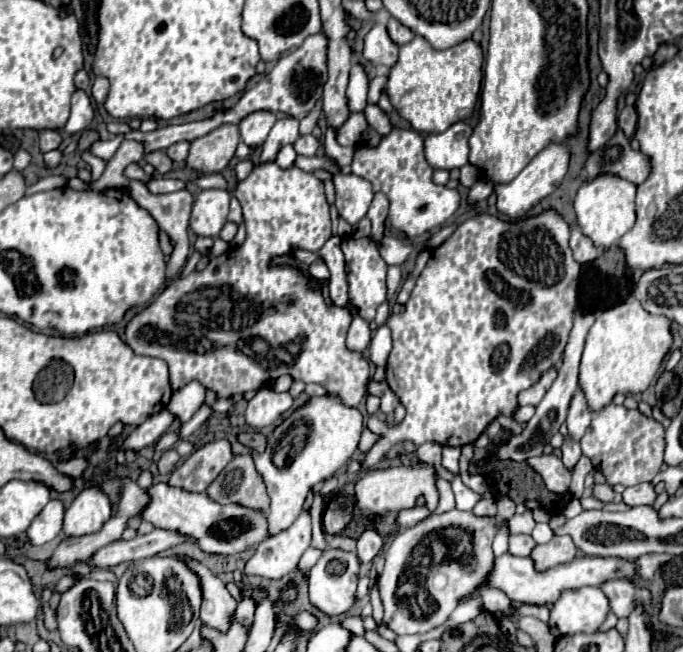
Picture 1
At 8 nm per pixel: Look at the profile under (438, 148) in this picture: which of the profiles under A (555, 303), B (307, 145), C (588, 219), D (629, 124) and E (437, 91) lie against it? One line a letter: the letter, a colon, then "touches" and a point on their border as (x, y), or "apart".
A: apart
B: apart
C: apart
D: apart
E: touches (446, 129)

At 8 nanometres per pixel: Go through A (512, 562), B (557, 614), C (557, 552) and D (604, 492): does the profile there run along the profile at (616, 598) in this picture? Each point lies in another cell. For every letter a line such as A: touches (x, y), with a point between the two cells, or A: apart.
A: touches (613, 578)
B: touches (606, 597)
C: apart
D: apart

